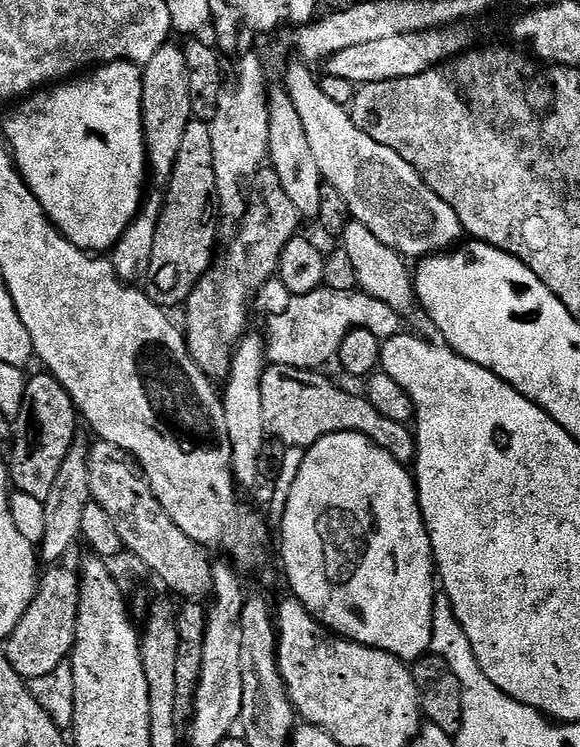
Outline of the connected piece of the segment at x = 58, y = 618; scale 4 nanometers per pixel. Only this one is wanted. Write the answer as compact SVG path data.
M49 567L43 573L35 600L6 641L10 666L14 666L16 673L23 676L25 681L42 678L58 670L60 664L71 657L72 649L76 646L80 577L73 569L71 572L68 568L60 567Z

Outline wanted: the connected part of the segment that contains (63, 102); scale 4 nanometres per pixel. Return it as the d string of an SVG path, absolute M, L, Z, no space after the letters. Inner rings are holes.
M132 61L103 64L79 78L56 86L60 88L53 87L29 95L4 124L4 132L8 135L6 144L15 161L16 171L36 195L56 229L71 244L89 254L113 249L142 208L144 176L148 173L142 108L144 79L143 69Z

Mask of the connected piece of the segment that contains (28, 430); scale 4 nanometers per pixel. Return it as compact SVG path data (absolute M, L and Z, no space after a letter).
M49 373L26 383L22 411L18 417L16 435L12 442L15 452L9 457L9 479L19 492L43 502L53 497L60 480L59 472L75 437L78 435L78 413L68 391Z

